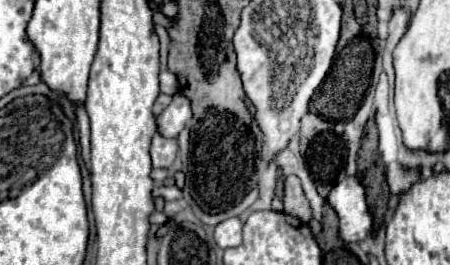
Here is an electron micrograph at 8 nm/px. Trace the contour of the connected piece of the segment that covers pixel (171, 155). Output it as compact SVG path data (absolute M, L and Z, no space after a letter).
M156 132L151 140L150 156L153 168L169 168L177 157L179 147L175 139L164 138Z

